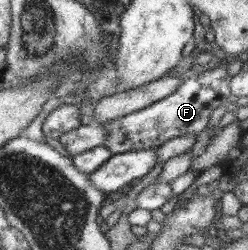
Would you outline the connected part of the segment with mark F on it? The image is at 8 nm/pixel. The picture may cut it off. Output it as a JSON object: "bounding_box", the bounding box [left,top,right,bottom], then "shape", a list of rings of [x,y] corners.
{"bounding_box":[99,62,229,154],"shape":[[[222,62],[215,68],[200,72],[188,73],[187,79],[178,85],[178,89],[168,97],[162,98],[150,104],[146,108],[132,112],[112,120],[112,122],[102,122],[99,124],[106,131],[106,142],[103,146],[114,154],[127,151],[144,151],[147,149],[156,150],[166,140],[182,136],[184,134],[198,134],[207,127],[208,119],[212,111],[218,106],[229,103],[229,77],[226,74],[228,62]]]}

